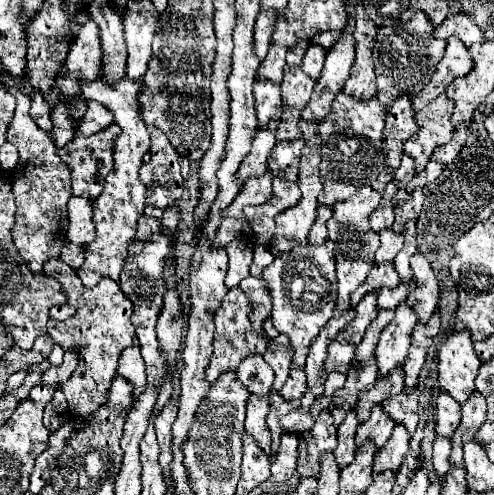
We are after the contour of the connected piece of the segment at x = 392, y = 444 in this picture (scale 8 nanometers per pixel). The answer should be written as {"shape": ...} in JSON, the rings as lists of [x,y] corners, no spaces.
{"shape":[[[396,424],[388,442],[376,452],[374,472],[384,472],[384,470],[398,472],[402,458],[408,450],[408,438],[410,438],[410,434],[406,432],[406,428],[402,424]]]}

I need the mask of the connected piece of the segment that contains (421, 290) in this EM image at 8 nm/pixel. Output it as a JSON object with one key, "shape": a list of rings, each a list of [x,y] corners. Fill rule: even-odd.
{"shape":[[[416,252],[412,258],[410,258],[410,264],[412,264],[412,270],[414,270],[414,290],[408,294],[408,304],[414,306],[416,314],[418,314],[418,320],[426,322],[432,312],[436,310],[438,306],[438,296],[440,296],[440,288],[438,288],[438,280],[432,272],[432,266],[428,264],[428,260]]]}

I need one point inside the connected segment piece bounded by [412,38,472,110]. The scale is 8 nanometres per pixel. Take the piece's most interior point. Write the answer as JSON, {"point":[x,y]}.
{"point":[456,62]}

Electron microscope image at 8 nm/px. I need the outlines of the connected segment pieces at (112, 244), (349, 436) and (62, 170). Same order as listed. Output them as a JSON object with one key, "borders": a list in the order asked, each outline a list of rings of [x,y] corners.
{"borders":[[[[98,74],[96,80],[82,80],[80,90],[86,100],[96,100],[104,104],[116,118],[116,124],[122,128],[122,134],[118,136],[114,144],[114,168],[106,178],[104,192],[94,200],[94,224],[96,224],[96,240],[88,246],[84,246],[84,266],[78,270],[78,276],[82,284],[96,286],[102,278],[120,278],[120,270],[124,266],[124,258],[128,254],[128,242],[136,234],[136,224],[140,214],[144,214],[146,208],[146,188],[140,182],[138,170],[142,166],[144,154],[150,150],[150,134],[146,130],[146,124],[140,116],[140,104],[138,96],[144,88],[144,80],[130,80],[128,76],[122,76],[114,84],[106,82],[104,74]]],[[[350,410],[344,418],[344,422],[338,428],[338,446],[334,450],[336,462],[340,468],[348,466],[354,460],[354,452],[356,452],[356,442],[354,442],[354,434],[358,428],[358,420],[356,420],[356,410]]],[[[8,88],[16,96],[14,118],[8,128],[8,142],[18,148],[20,162],[14,170],[12,194],[16,198],[16,224],[12,228],[14,244],[20,256],[32,264],[32,272],[42,272],[42,264],[48,258],[60,258],[60,250],[66,244],[68,234],[68,200],[72,198],[70,172],[68,166],[60,160],[52,136],[36,126],[30,116],[30,98],[18,88]]]]}

